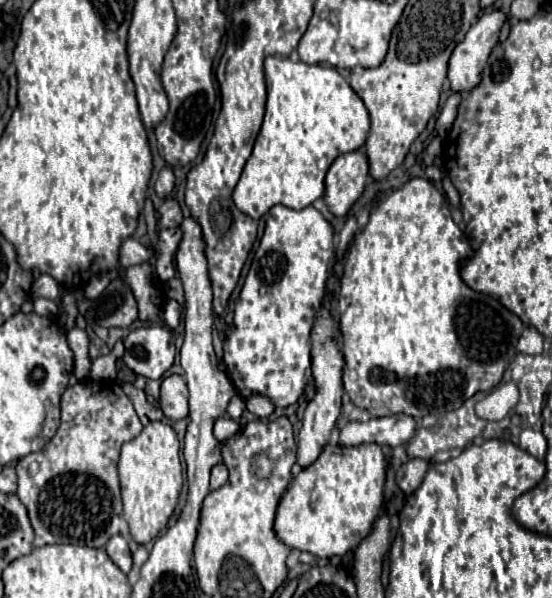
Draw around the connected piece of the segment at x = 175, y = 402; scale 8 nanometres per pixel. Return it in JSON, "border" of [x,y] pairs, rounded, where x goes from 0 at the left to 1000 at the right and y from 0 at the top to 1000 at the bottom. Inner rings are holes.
{"border":[[[310,625],[292,639],[292,662],[288,662],[288,676],[295,692],[306,702],[328,702],[342,692],[342,679],[339,679],[339,642],[328,629]]]}

